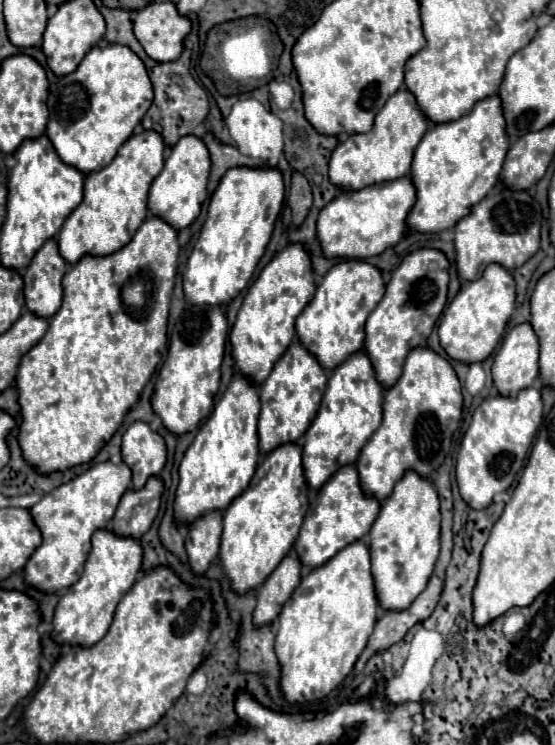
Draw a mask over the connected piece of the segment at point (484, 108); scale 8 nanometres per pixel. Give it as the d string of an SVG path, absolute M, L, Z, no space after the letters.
M499 95L479 101L469 115L457 121L431 125L423 135L423 141L417 145L411 165L411 179L417 187L417 203L407 219L407 227L423 233L437 233L451 229L459 219L467 217L497 185L507 151L507 121Z

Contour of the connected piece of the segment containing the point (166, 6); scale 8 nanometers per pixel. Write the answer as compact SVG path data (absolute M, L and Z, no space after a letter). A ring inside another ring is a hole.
M171 1L149 3L137 13L133 25L145 53L159 63L175 61L183 51L183 39L191 33L191 21Z

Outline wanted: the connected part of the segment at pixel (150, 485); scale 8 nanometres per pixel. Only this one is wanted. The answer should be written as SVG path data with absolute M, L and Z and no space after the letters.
M157 475L149 477L145 487L129 489L121 497L111 529L119 535L139 539L153 525L161 507L161 495L163 495L163 479Z

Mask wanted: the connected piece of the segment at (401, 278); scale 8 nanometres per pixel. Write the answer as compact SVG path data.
M417 249L409 253L401 265L393 271L391 281L387 283L387 291L379 305L371 311L365 331L365 349L375 365L377 379L381 385L391 387L403 373L403 363L407 353L413 347L427 345L427 337L431 335L443 307L447 303L447 287L449 287L449 259L439 249Z

